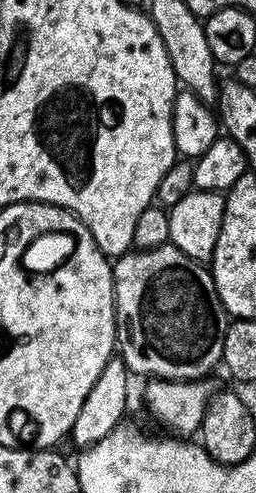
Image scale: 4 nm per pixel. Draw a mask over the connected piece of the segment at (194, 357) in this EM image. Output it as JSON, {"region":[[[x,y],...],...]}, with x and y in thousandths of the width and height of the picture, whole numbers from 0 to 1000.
{"region":[[[645,493],[621,501],[598,501],[574,509],[512,505],[484,517],[465,517],[441,527],[438,548],[445,552],[445,637],[453,641],[453,712],[492,736],[496,748],[527,763],[570,761],[574,771],[668,769],[680,775],[734,773],[738,769],[801,769],[824,757],[836,742],[867,736],[875,716],[875,684],[898,665],[902,649],[883,637],[875,619],[844,594],[836,560],[824,558],[816,540],[793,538],[777,527],[734,521],[719,511],[684,501],[676,493]]]}

